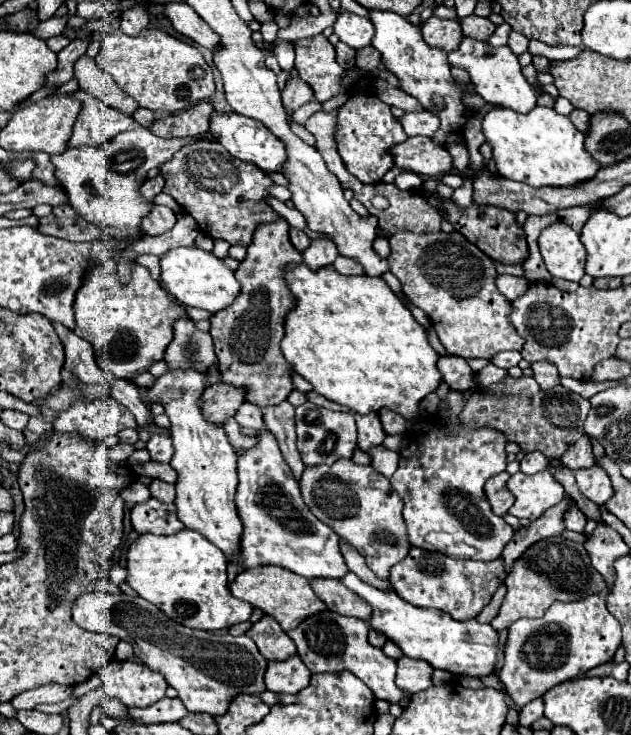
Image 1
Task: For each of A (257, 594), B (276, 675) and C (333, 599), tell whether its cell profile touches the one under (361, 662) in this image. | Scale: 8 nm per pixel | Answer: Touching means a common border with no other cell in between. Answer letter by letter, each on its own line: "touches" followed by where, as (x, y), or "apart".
A: touches (305, 619)
B: touches (303, 662)
C: touches (346, 616)

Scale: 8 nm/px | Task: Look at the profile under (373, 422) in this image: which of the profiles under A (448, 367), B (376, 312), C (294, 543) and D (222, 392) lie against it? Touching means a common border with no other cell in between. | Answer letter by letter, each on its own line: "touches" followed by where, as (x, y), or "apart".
A: apart
B: touches (365, 413)
C: apart
D: apart

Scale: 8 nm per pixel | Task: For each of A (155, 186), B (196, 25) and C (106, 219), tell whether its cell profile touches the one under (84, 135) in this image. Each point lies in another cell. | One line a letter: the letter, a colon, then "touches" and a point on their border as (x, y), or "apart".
A: apart
B: apart
C: touches (107, 142)

